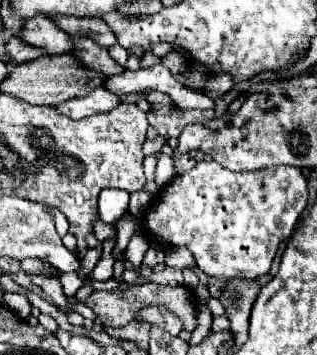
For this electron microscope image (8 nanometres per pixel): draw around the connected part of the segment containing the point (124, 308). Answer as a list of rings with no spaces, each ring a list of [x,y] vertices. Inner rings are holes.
[[[145,283],[145,285],[135,285],[135,287],[127,287],[125,291],[93,291],[89,295],[89,299],[85,301],[85,305],[103,321],[105,327],[123,327],[129,321],[135,319],[137,311],[141,311],[143,307],[149,305],[157,305],[157,307],[165,307],[171,313],[175,313],[181,321],[183,321],[183,329],[193,333],[193,329],[197,327],[197,297],[195,291],[191,287],[169,287],[169,285],[157,285],[157,283]]]

